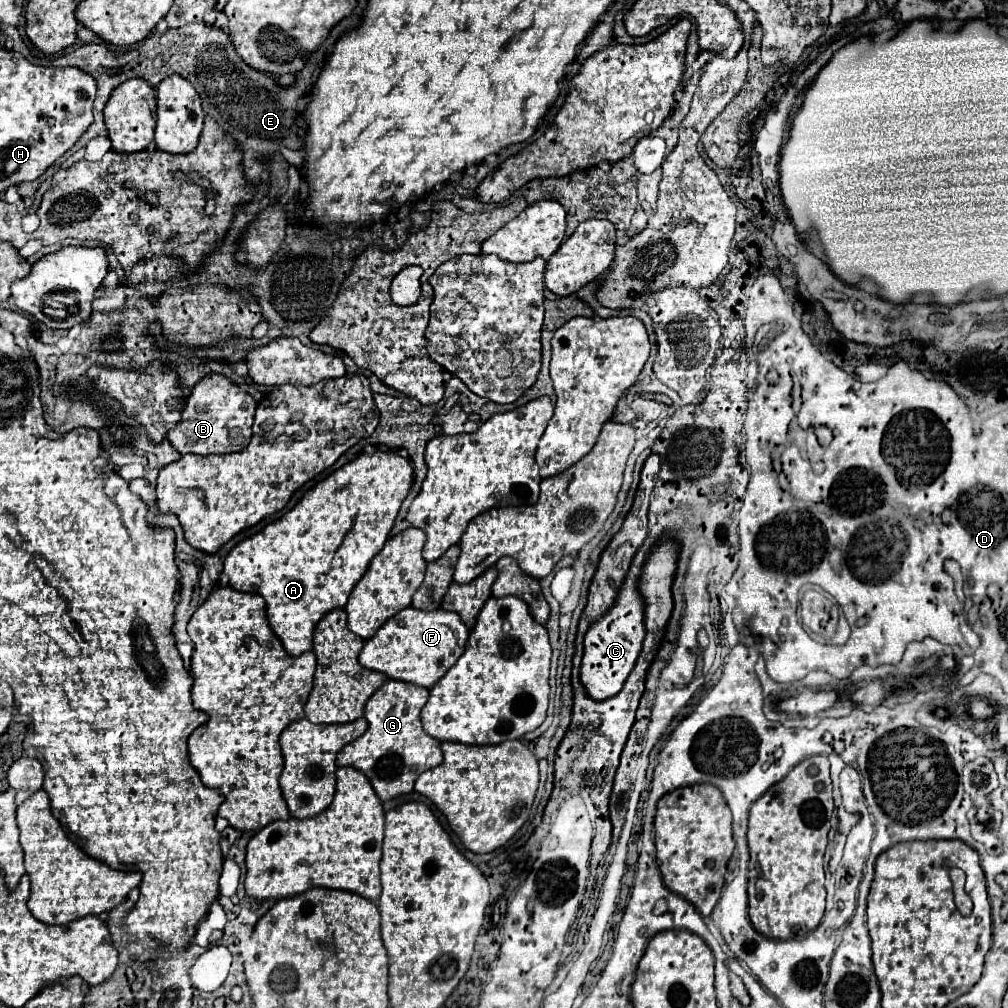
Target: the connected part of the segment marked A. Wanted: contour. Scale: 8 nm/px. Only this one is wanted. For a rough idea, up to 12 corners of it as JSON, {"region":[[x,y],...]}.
{"region":[[360,455],[228,553],[290,655],[346,605],[410,487]]}

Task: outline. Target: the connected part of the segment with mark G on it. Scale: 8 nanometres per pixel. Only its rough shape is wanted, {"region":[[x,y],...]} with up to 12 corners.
{"region":[[388,679],[336,757],[382,801],[442,763],[420,723],[428,689]]}

